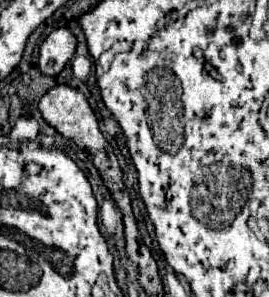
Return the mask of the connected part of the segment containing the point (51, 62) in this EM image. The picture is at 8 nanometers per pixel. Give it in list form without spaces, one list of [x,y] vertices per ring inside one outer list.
[[[66,27],[54,29],[40,47],[38,65],[42,73],[58,75],[64,69],[64,65],[74,57],[76,45],[78,45],[78,39],[70,29]]]

